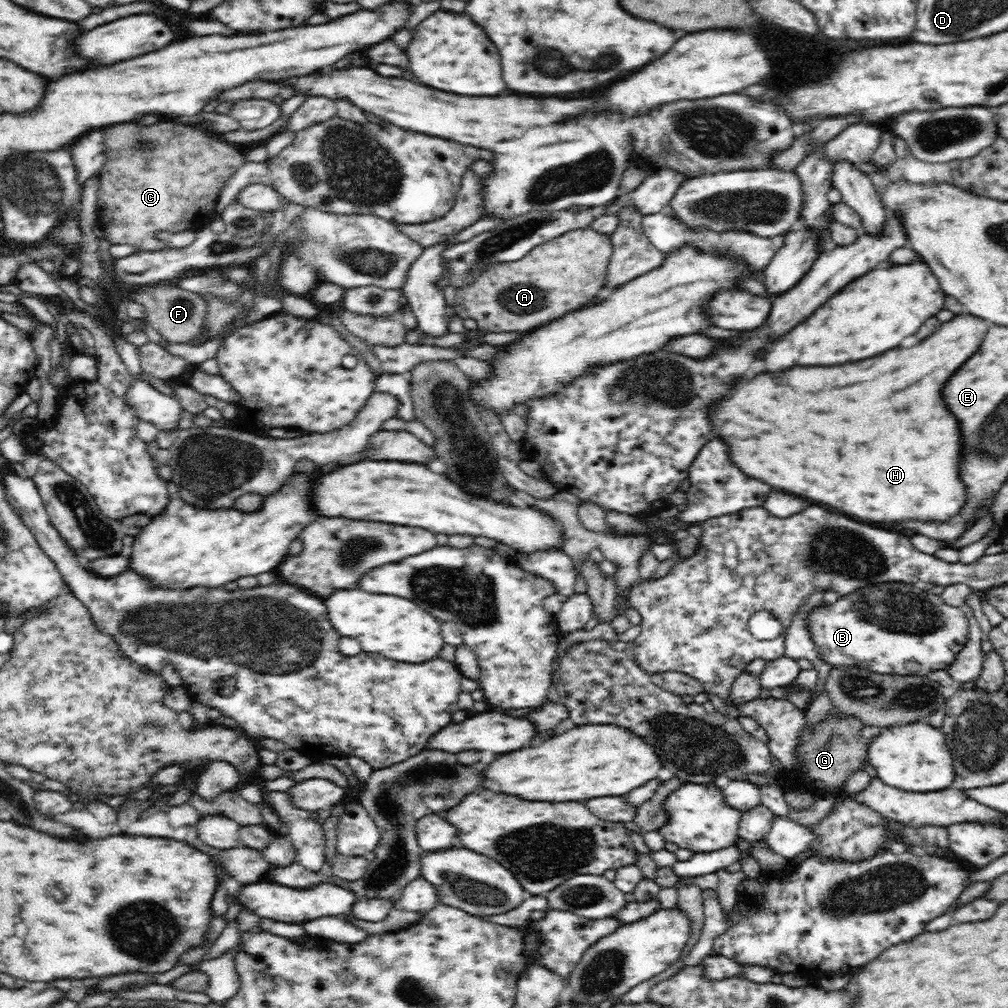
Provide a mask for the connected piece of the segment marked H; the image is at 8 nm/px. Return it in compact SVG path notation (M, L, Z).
M967 311L955 315L950 322L942 324L930 338L920 342L912 348L896 348L890 352L884 352L876 358L860 360L860 362L848 362L844 366L794 366L780 372L766 372L758 374L756 378L734 378L732 380L732 394L728 398L722 398L720 402L714 402L708 408L708 420L716 428L718 436L728 446L728 460L732 466L736 466L742 474L756 478L774 490L784 490L820 504L828 504L848 516L856 516L862 520L874 520L874 522L894 522L894 520L946 520L948 516L956 514L960 506L964 504L964 486L958 480L958 460L960 460L960 436L958 426L952 414L944 408L940 400L940 388L942 382L948 380L982 344L982 340L988 334L988 321L974 316Z

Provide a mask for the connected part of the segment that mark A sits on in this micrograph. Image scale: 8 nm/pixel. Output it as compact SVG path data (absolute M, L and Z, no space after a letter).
M592 228L570 231L532 249L518 262L486 268L472 286L456 290L451 312L476 320L477 330L484 333L527 332L592 302L608 280L611 236Z

